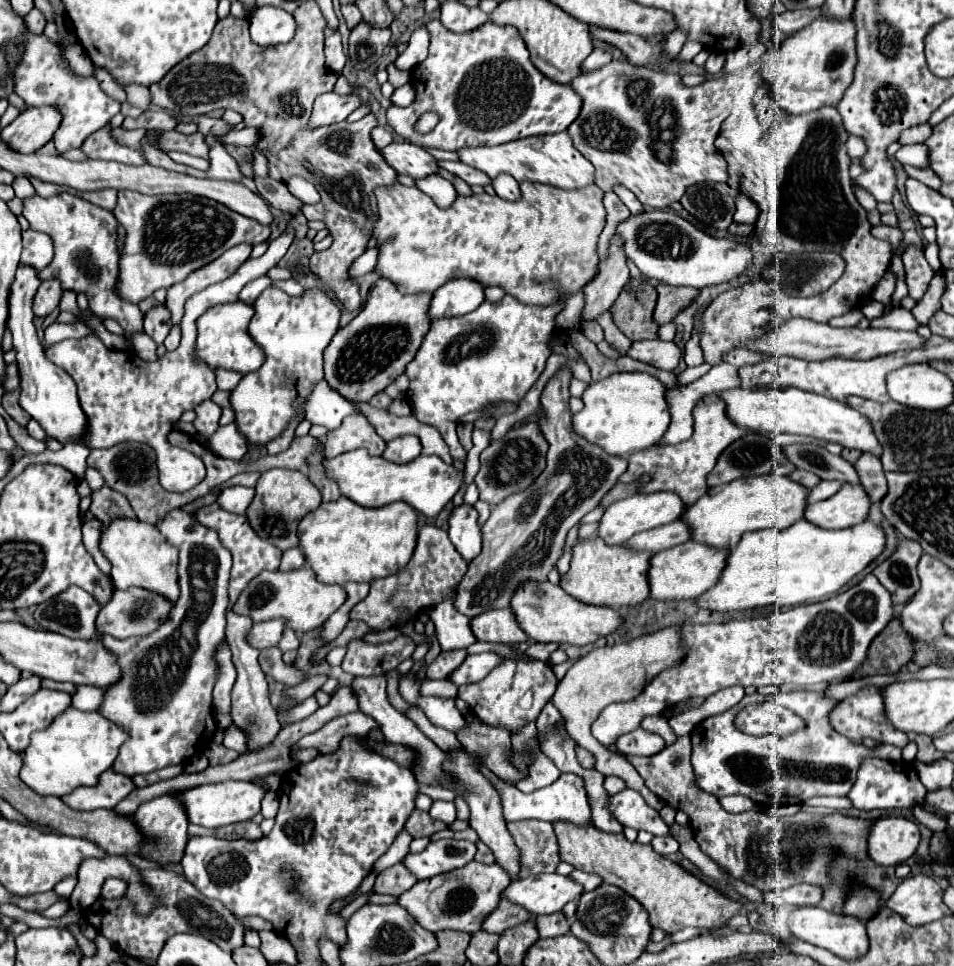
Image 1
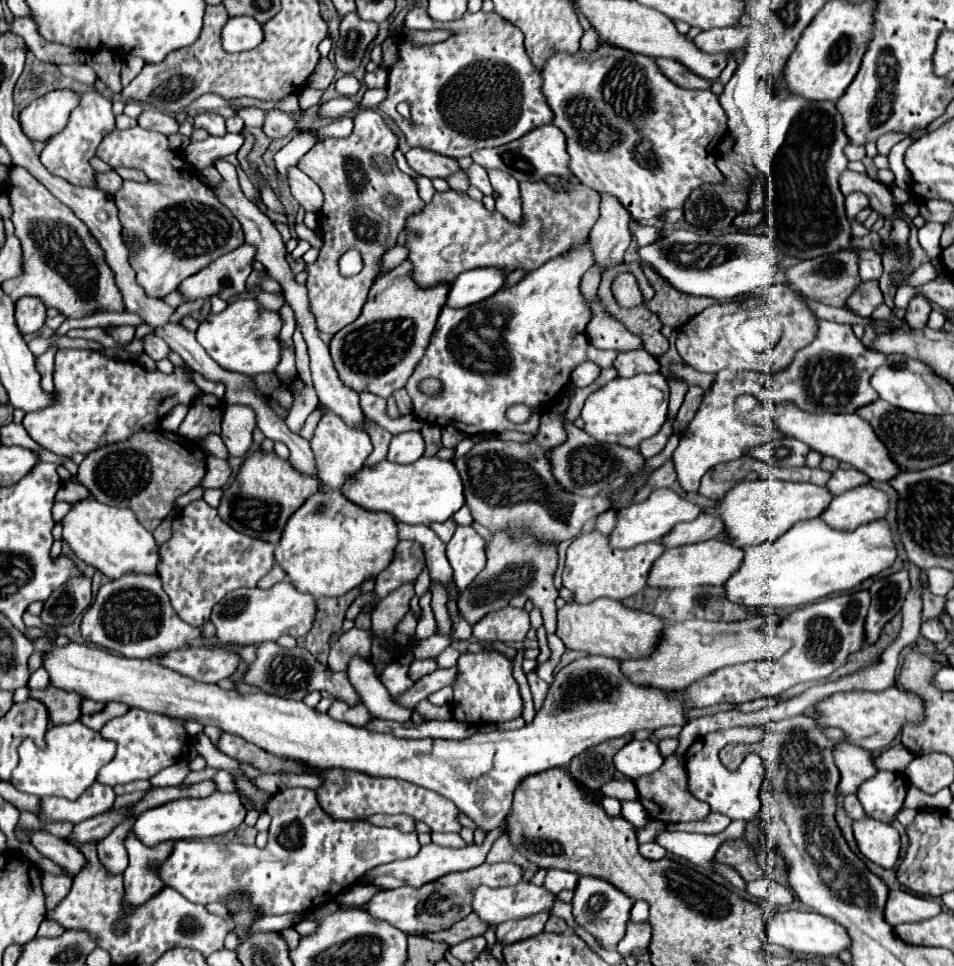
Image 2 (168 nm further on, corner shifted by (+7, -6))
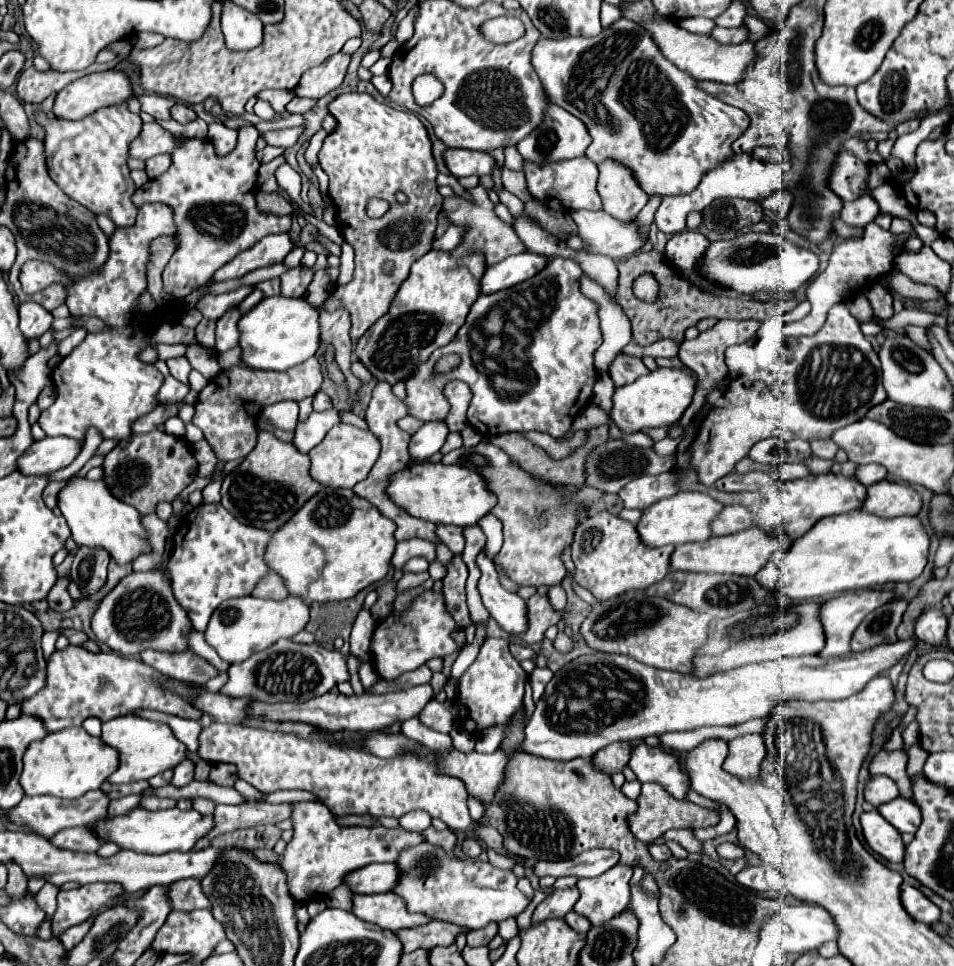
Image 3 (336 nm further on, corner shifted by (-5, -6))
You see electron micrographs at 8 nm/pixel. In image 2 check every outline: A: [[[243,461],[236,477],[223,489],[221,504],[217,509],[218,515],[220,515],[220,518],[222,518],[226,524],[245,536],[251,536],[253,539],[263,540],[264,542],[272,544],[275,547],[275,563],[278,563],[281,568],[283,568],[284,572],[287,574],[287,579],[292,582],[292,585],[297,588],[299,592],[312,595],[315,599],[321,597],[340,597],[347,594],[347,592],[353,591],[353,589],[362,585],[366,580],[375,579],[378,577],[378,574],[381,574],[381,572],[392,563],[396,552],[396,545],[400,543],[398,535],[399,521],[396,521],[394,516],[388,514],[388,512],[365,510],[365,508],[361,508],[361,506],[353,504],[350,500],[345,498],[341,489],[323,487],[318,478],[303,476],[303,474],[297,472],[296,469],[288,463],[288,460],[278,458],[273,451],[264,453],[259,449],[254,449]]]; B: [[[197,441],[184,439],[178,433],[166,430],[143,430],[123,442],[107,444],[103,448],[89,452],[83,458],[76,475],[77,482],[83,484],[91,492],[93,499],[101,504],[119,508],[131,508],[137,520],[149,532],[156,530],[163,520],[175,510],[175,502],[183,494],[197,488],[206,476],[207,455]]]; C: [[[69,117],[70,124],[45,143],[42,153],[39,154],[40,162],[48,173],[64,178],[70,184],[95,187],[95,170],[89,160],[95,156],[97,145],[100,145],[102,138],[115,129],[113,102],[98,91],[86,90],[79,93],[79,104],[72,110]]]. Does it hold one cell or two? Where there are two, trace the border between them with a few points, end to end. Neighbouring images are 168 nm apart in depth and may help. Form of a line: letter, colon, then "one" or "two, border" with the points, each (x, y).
A: two, border (321, 485), (287, 519), (276, 547)
B: one
C: one

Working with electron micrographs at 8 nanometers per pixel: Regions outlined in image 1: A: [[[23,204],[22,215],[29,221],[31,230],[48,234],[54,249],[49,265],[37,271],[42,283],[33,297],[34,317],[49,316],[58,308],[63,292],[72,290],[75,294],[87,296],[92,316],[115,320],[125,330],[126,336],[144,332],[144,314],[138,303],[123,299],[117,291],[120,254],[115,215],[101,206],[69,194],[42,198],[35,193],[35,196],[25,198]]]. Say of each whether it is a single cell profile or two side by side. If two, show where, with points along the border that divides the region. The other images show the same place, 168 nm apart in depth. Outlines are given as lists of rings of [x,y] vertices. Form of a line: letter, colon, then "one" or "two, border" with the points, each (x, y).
A: two, border (42, 281), (51, 278), (56, 279), (64, 290)

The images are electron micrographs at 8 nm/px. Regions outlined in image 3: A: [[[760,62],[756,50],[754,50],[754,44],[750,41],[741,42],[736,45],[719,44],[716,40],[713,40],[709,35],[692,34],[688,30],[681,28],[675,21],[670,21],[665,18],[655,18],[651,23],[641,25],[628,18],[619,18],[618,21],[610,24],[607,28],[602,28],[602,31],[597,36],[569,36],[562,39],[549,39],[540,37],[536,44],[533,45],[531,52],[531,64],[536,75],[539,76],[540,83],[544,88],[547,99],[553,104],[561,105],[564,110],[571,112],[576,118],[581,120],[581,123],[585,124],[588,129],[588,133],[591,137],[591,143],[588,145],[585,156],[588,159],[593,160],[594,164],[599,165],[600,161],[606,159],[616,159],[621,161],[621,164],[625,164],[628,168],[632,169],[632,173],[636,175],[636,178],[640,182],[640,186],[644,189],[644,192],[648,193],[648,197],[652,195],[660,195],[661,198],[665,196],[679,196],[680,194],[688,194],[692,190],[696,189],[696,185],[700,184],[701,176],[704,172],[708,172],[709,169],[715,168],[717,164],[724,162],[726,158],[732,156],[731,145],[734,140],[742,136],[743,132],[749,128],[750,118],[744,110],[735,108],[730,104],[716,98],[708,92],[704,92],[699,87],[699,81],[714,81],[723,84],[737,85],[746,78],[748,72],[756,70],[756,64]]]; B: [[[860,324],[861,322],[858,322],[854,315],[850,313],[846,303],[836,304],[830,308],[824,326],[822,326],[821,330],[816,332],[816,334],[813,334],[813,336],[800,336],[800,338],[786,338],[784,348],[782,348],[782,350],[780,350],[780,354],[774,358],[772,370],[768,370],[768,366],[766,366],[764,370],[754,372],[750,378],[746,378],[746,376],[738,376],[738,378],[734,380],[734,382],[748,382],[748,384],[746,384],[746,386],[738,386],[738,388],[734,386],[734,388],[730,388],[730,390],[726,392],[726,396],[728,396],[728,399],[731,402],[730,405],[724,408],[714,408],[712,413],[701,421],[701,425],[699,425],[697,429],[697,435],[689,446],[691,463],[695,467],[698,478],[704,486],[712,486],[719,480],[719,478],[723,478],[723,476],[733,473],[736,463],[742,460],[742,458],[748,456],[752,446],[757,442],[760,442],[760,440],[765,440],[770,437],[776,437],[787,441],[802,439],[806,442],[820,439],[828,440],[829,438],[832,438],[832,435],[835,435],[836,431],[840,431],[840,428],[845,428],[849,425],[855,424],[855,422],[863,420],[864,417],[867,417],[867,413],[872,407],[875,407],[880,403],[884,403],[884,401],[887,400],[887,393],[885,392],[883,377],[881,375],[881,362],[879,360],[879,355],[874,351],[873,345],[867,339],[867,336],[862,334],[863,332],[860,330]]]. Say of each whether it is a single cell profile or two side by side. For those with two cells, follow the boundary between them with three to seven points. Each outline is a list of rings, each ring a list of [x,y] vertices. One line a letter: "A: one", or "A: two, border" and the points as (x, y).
A: two, border (643, 25), (666, 58), (679, 69), (684, 69), (699, 80)
B: one

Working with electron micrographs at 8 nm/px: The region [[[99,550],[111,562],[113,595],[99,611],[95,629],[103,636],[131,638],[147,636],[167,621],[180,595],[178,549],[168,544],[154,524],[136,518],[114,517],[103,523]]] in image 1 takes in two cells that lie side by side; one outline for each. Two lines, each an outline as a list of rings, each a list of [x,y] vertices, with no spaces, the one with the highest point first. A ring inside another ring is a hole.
[[[114,517],[103,523],[99,550],[111,562],[110,578],[114,589],[126,590],[138,586],[162,594],[168,601],[179,598],[178,549],[168,544],[154,524],[136,518]]]
[[[138,586],[130,589],[113,589],[111,599],[99,611],[95,620],[95,629],[103,636],[113,636],[114,638],[131,638],[147,636],[161,627],[167,621],[168,615],[173,609],[174,603],[168,601],[162,594],[152,593],[150,590],[142,589]]]

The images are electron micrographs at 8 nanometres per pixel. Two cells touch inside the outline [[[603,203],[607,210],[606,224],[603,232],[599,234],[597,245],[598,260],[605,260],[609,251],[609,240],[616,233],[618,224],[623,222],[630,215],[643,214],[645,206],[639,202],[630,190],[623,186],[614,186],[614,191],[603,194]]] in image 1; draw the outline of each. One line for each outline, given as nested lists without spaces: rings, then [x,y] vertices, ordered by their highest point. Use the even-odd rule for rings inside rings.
[[[614,186],[614,192],[619,196],[623,204],[630,210],[631,215],[643,214],[646,211],[645,206],[639,202],[639,199],[635,197],[630,190],[623,186]]]
[[[606,192],[603,194],[603,203],[607,210],[606,224],[603,232],[599,234],[599,242],[597,245],[598,260],[605,260],[609,251],[609,240],[616,233],[618,224],[623,222],[631,215],[630,210],[623,204],[619,196],[614,192]]]

